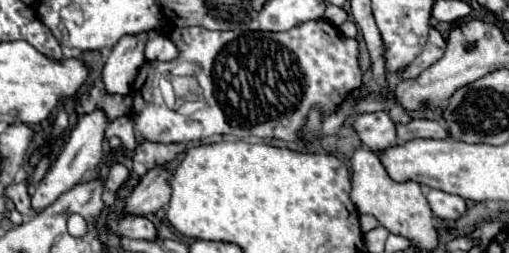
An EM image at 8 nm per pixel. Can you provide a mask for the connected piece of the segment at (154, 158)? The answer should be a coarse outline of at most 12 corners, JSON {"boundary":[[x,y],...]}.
{"boundary":[[139,143],[133,155],[133,179],[119,195],[125,197],[151,167],[171,163],[181,143]]}

